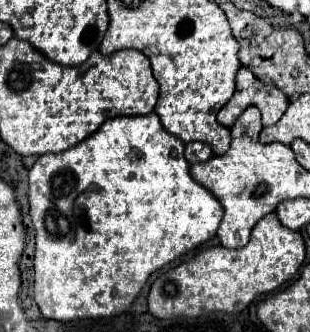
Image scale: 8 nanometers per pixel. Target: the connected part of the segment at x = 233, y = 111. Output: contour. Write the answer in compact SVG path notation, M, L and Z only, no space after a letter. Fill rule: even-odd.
M242 66L236 74L236 92L218 112L218 122L230 128L248 106L260 108L264 126L274 126L288 108L288 96L272 84L262 84L248 68Z

